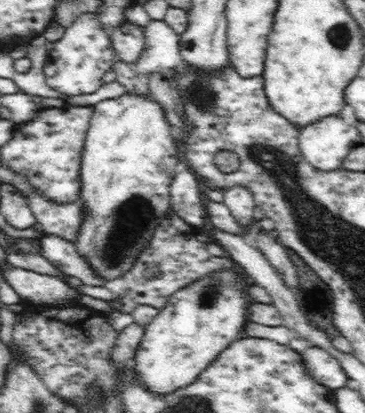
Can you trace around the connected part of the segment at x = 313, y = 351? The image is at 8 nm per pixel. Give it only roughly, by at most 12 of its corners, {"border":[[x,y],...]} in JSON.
{"border":[[313,346],[302,352],[308,374],[332,390],[348,379],[340,361]]}

